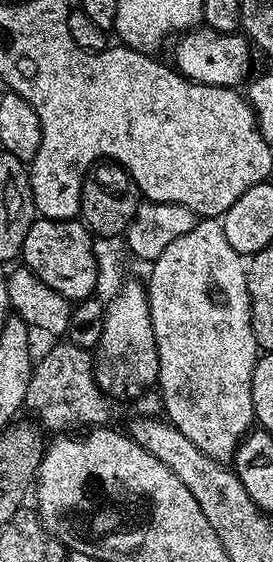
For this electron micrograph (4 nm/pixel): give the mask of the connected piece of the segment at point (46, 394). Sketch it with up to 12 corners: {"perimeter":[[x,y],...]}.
{"perimeter":[[67,339],[33,364],[24,409],[52,435],[107,426],[93,354]]}

